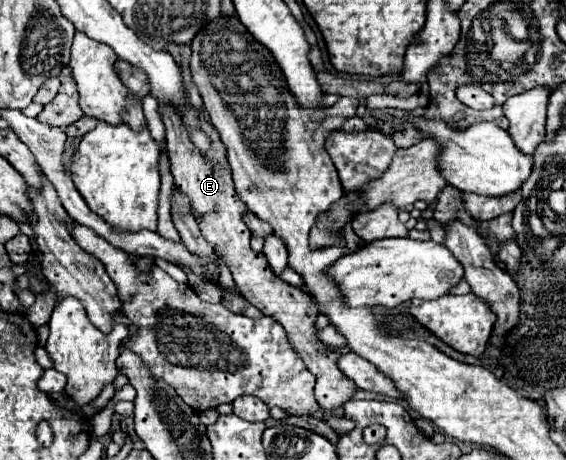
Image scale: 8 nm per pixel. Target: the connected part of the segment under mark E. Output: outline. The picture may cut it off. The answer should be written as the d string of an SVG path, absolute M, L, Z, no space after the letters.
M160 103L160 115L166 125L166 149L168 149L170 169L174 175L174 185L182 195L186 195L190 199L190 209L192 209L194 217L198 219L204 239L208 243L212 243L216 257L222 259L226 263L226 267L232 271L234 283L238 285L244 299L250 301L264 315L270 315L274 321L278 321L284 327L294 351L298 353L300 359L304 359L306 369L316 375L316 399L318 399L320 407L324 409L326 423L338 435L348 433L354 427L354 423L346 421L344 417L342 419L332 417L332 411L336 407L342 407L348 399L352 399L352 395L356 393L356 387L354 387L354 383L350 383L350 379L346 379L346 375L342 375L342 371L338 371L338 365L336 365L338 355L332 353L330 349L326 349L326 345L322 345L316 339L314 321L320 315L320 309L312 301L312 297L302 289L294 289L294 287L286 285L280 277L276 277L270 271L264 253L254 253L250 249L250 229L244 223L246 205L238 199L238 195L234 191L232 173L230 173L228 161L226 161L226 151L224 151L224 145L218 137L218 133L214 131L214 127L210 123L204 123L204 131L208 131L214 137L214 145L210 151L212 159L206 161L204 155L190 143L188 133L184 129L178 113L172 107Z

